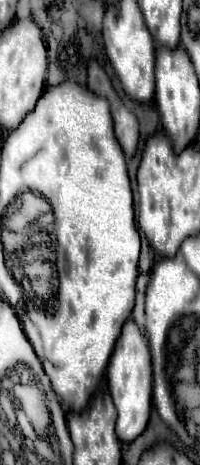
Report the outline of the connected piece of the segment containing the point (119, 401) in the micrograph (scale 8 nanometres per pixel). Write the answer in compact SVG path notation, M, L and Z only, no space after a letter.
M129 319L123 325L123 333L121 333L121 337L115 345L115 351L111 355L111 361L109 361L107 377L109 377L107 379L109 391L111 391L113 403L117 407L115 431L121 441L129 443L143 433L143 429L149 421L149 413L151 413L151 351L147 345L147 337L143 335L143 331L139 329L139 325L133 319Z

